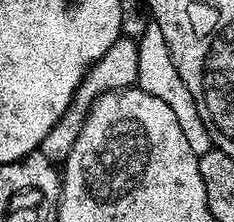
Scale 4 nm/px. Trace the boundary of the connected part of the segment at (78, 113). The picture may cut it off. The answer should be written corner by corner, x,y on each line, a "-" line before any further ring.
121,35
118,40
111,44
109,51
103,55
102,59
88,70
83,83
72,98
70,108
64,113
62,119
55,124
49,135
46,135
40,144
39,152
46,155
54,163
62,163
67,160
74,143
77,142
78,135
81,134
88,114
91,112
93,101
109,92
120,92
123,89
131,88
137,82
138,73
138,43
131,37

